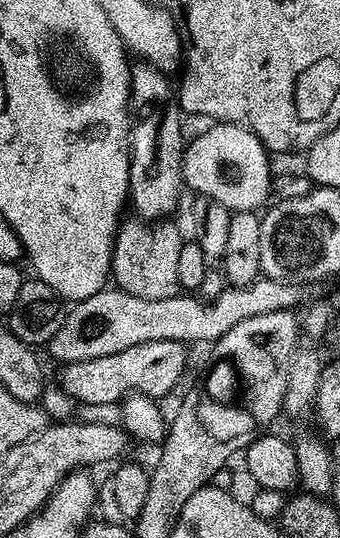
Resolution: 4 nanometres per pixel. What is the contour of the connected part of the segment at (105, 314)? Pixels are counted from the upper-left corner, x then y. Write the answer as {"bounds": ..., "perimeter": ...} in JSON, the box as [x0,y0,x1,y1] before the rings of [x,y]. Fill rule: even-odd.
{"bounds":[46,278,316,366],"perimeter":[[[261,278],[241,288],[225,287],[224,292],[212,300],[203,300],[192,294],[151,300],[138,298],[115,286],[105,286],[98,294],[75,301],[65,311],[62,327],[54,338],[50,338],[46,352],[57,360],[57,365],[63,366],[86,362],[90,358],[106,358],[106,354],[118,354],[122,350],[130,350],[130,346],[142,346],[142,342],[179,340],[185,346],[191,345],[191,340],[215,342],[222,338],[222,334],[234,330],[238,322],[246,322],[246,318],[296,310],[299,304],[315,301],[316,288],[312,282],[298,284],[290,280]]]}

